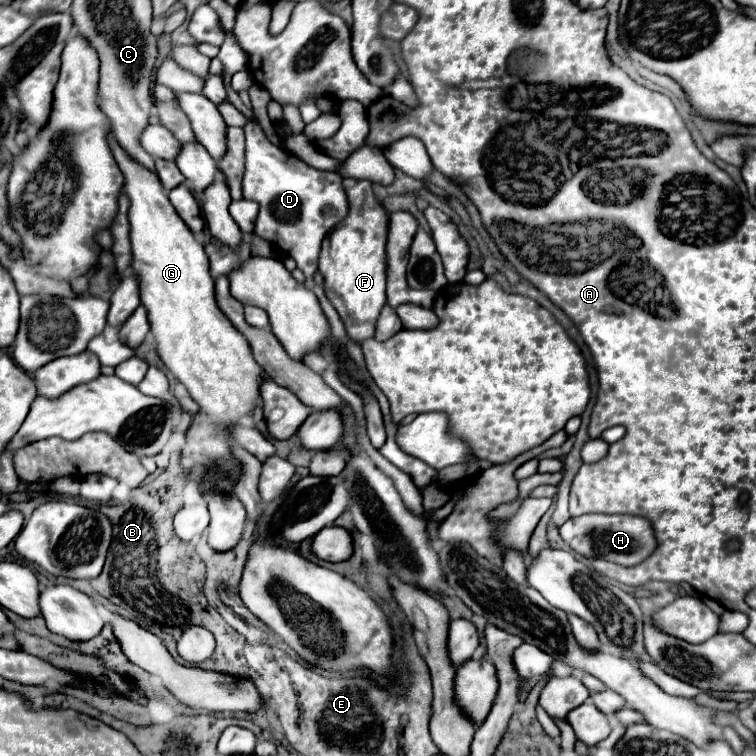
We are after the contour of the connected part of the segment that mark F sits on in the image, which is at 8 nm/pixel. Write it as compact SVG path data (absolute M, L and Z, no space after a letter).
M344 180L350 200L348 216L324 238L318 270L324 276L324 290L346 324L348 338L362 342L374 336L376 318L386 304L386 240L388 214L376 200L370 180Z

